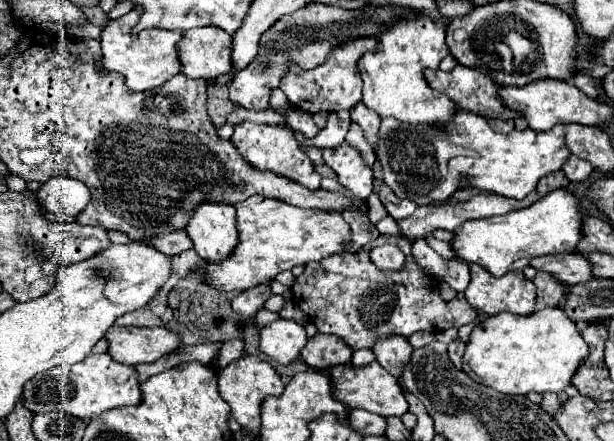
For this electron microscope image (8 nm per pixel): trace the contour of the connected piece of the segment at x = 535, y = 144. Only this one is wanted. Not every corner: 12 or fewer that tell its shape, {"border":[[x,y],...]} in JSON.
{"border":[[467,110],[383,118],[383,182],[417,206],[525,198],[569,158],[565,126],[497,134]]}

